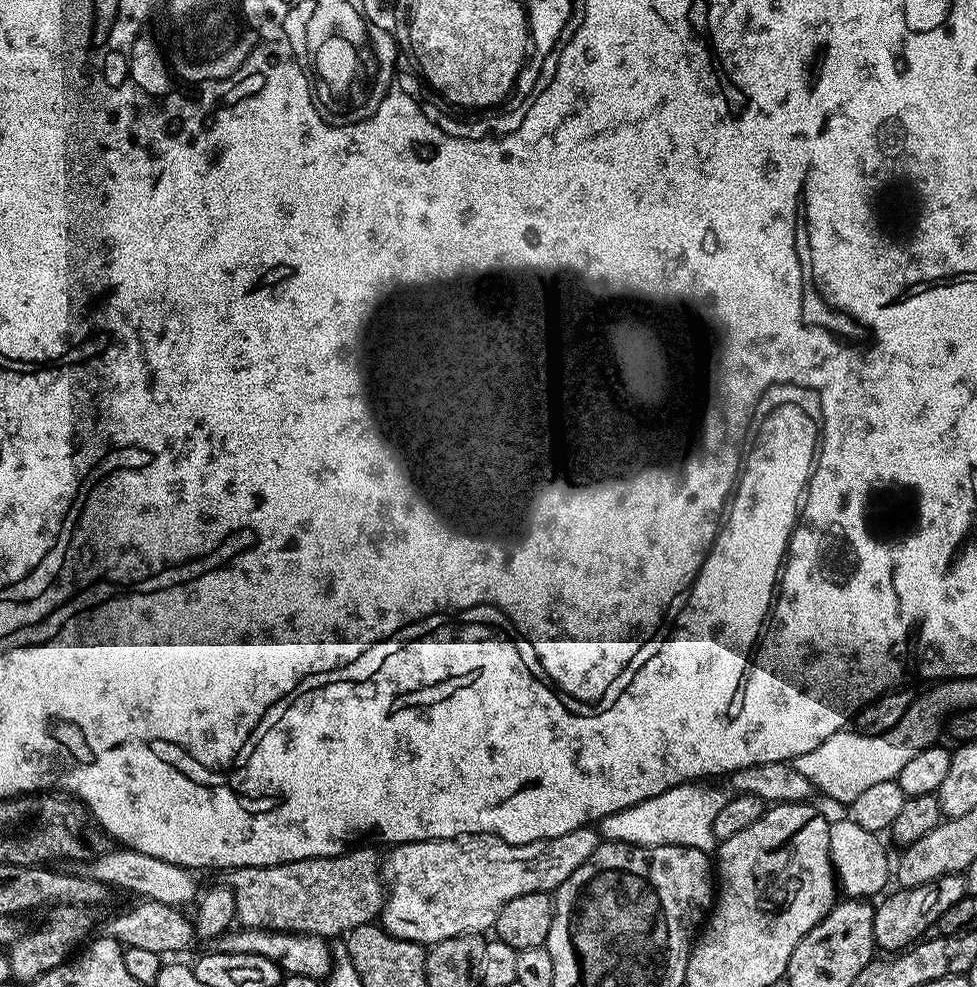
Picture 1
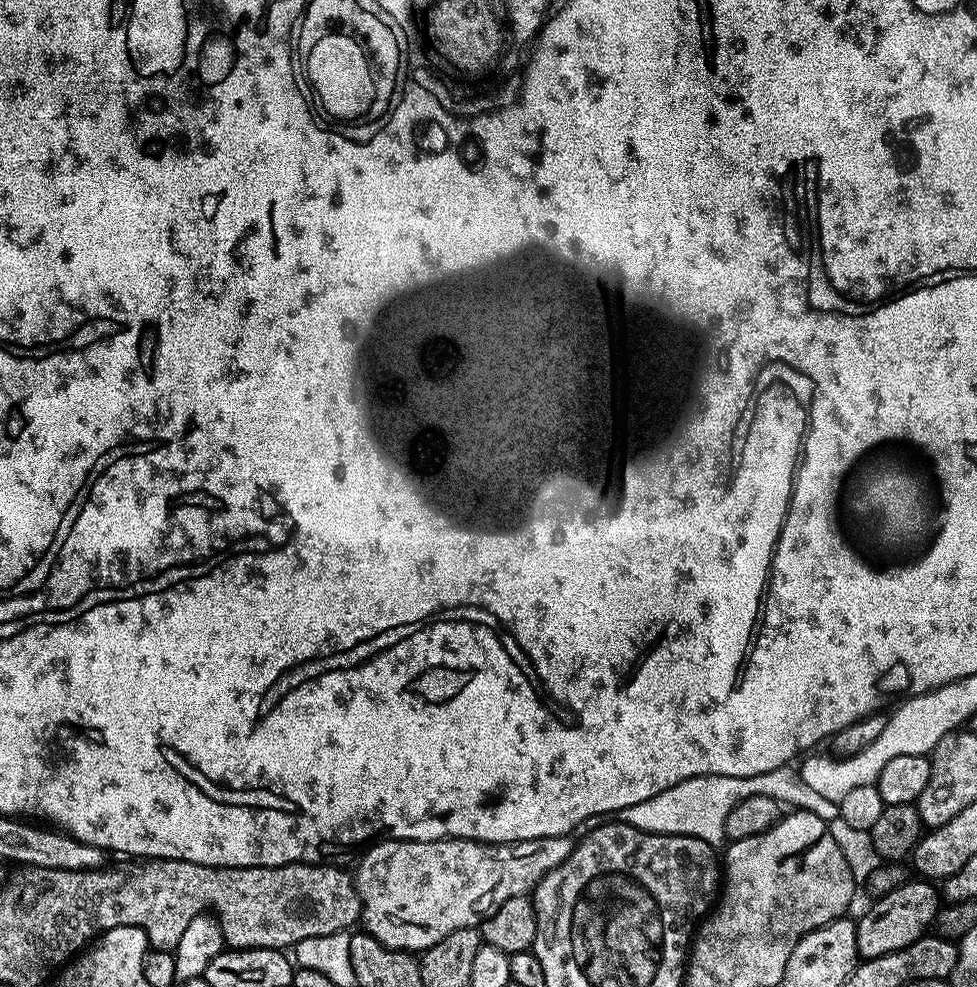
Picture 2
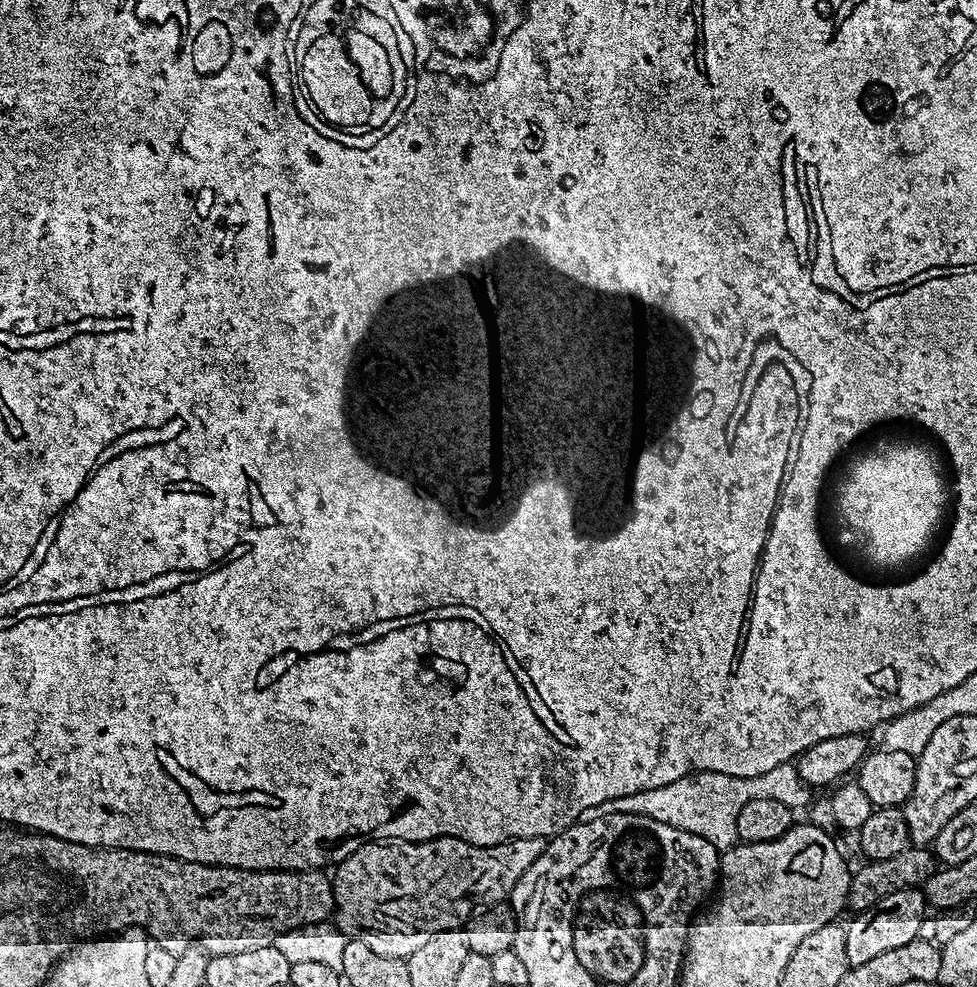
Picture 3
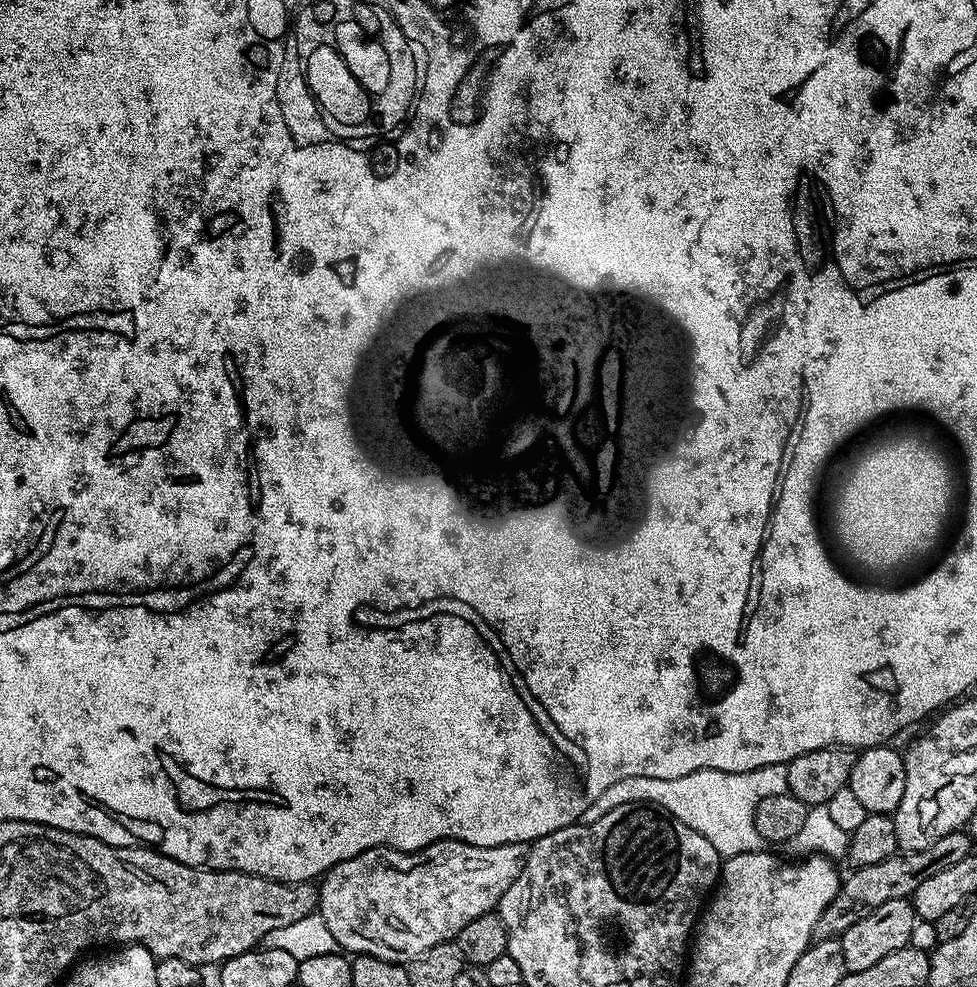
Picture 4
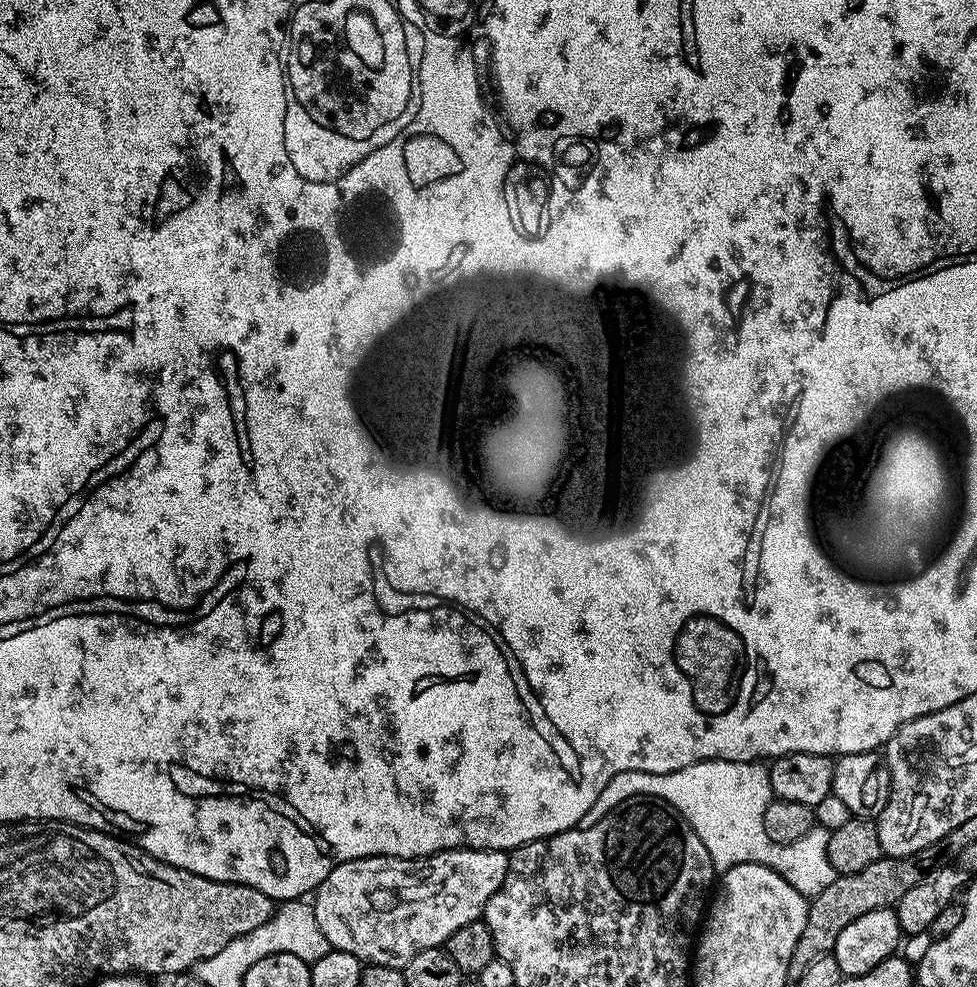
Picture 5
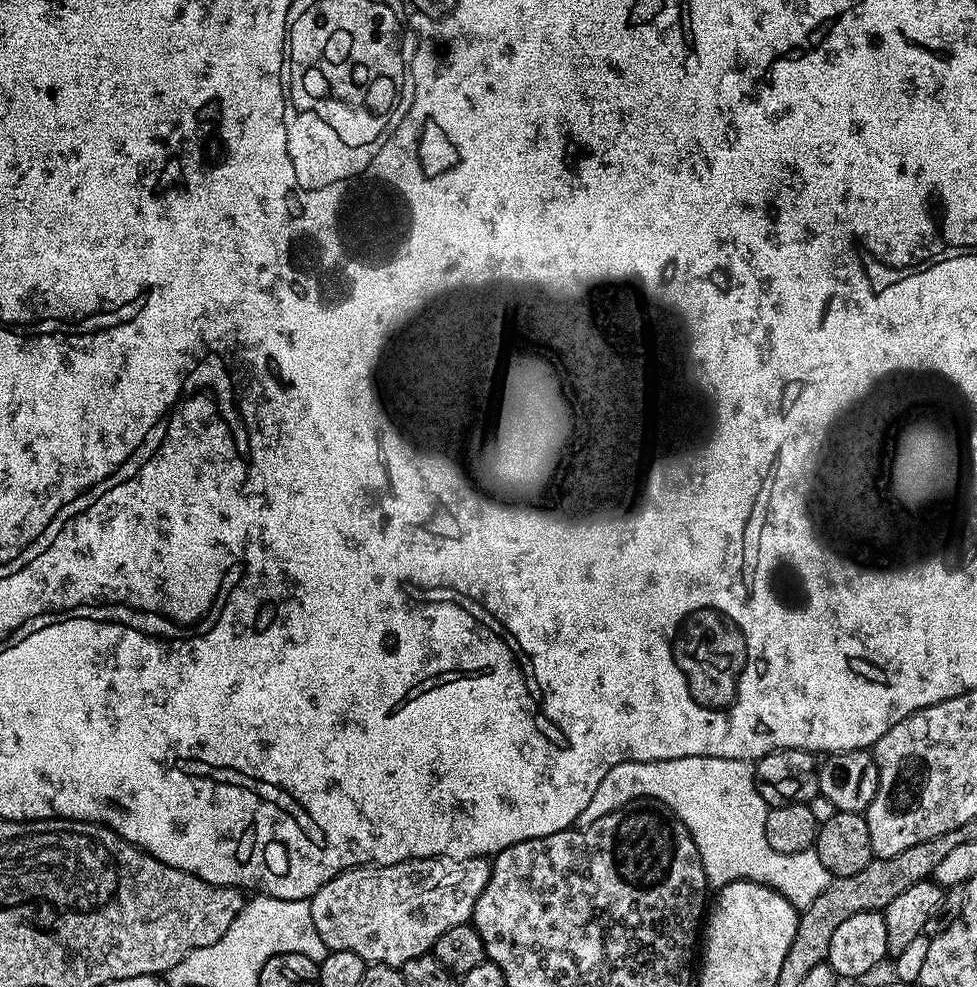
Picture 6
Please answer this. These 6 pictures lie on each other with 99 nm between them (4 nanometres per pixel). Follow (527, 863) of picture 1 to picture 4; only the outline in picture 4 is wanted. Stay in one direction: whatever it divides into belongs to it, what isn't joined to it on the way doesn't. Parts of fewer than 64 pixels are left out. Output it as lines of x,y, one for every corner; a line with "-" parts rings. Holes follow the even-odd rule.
439,840
437,844
432,844
429,848
422,849
421,852
400,852
396,848
385,847
371,848
346,862
338,862
329,872
324,873
318,884
318,915
326,922
330,934
334,934
337,945
345,953
393,960
395,964
411,962
417,960
423,952
434,946
455,941
456,935
462,930
462,926
467,926
470,922
474,922
474,918
493,911
499,905
502,894
506,894
506,890
510,890
510,886
518,878
518,874
522,874
525,855
526,848
523,844
483,848
482,846
463,844
461,840

